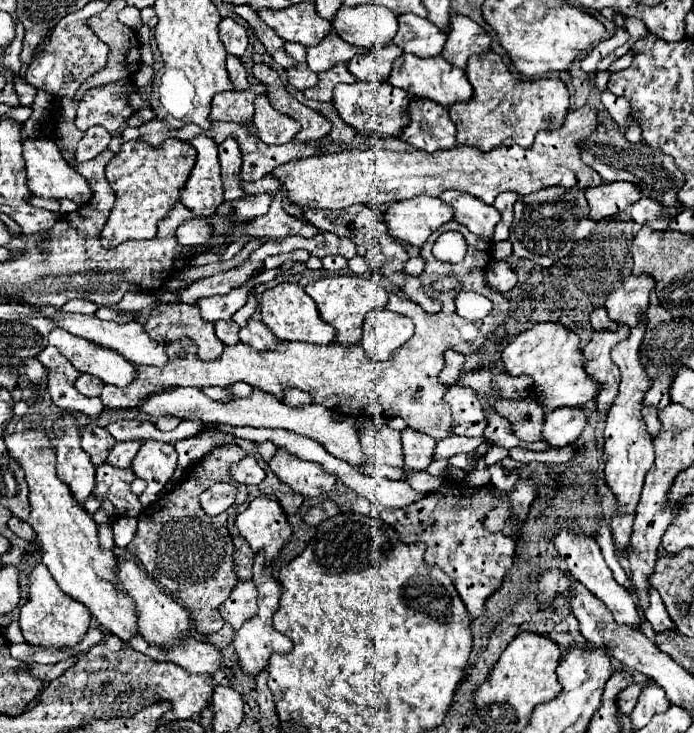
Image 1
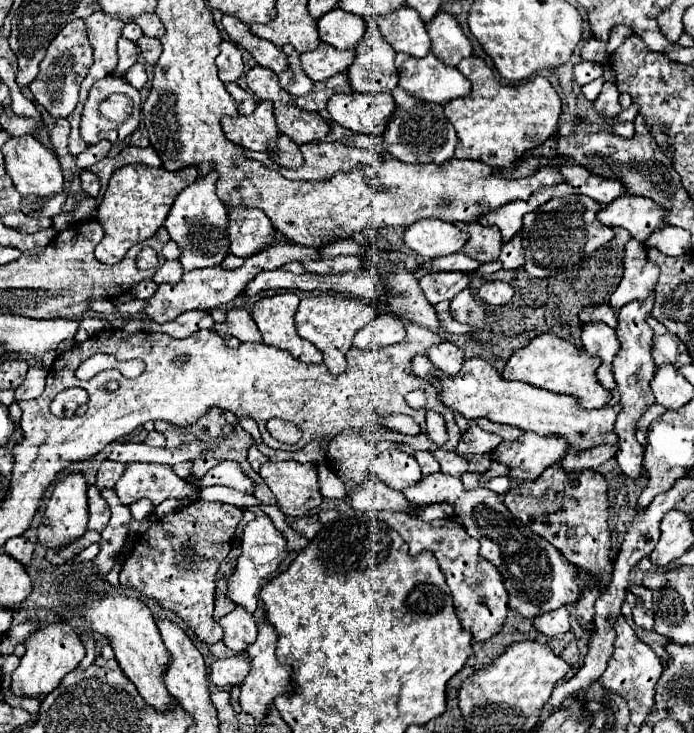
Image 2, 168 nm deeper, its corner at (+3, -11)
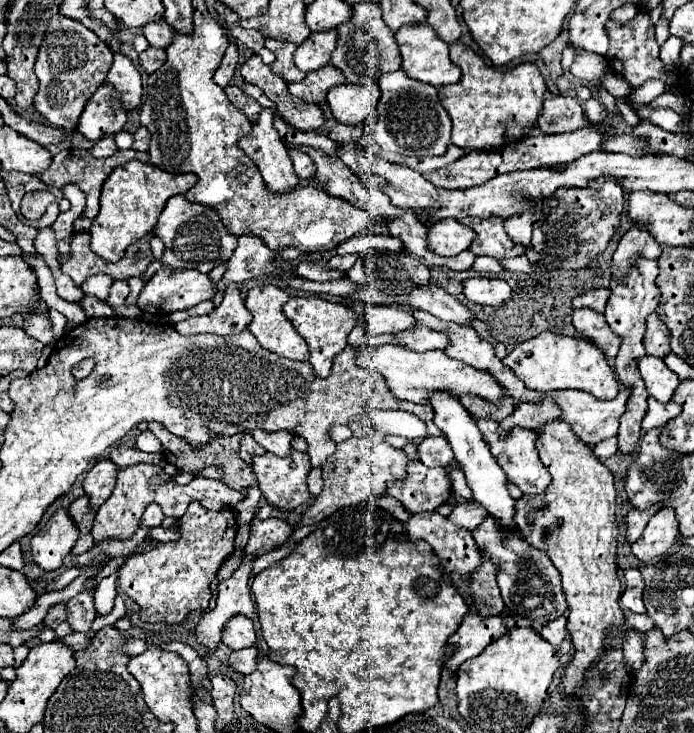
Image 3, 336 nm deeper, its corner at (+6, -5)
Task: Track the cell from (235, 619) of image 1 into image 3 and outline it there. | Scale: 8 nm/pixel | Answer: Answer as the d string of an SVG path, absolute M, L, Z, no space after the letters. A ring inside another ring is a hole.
M235 615L227 621L227 625L223 627L221 633L221 641L237 651L237 649L245 649L245 647L253 647L255 645L255 627L253 621L249 617L243 615Z

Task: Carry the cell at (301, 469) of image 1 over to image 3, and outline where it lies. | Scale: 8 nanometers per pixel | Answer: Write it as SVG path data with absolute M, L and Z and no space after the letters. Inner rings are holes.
M291 451L291 455L285 457L285 459L277 457L273 453L265 453L265 455L253 459L253 471L257 475L257 483L259 483L261 493L275 507L291 511L291 509L295 509L295 507L305 505L305 503L311 501L311 493L307 489L307 475L311 471L311 461L309 461L307 453Z

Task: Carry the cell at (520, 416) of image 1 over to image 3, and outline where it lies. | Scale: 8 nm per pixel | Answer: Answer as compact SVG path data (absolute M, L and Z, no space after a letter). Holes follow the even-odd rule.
M465 395L461 397L461 403L465 405L465 409L475 417L475 419L487 419L487 421L503 421L507 415L513 413L513 401L507 397L505 401L501 401L499 405L487 403L483 399Z

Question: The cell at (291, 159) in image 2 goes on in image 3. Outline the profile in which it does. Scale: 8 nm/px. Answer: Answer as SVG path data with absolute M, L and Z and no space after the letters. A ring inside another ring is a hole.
M289 147L289 155L291 155L291 161L293 161L295 173L299 177L303 177L303 179L313 179L315 177L315 165L313 165L313 161L307 153L303 153L297 147Z

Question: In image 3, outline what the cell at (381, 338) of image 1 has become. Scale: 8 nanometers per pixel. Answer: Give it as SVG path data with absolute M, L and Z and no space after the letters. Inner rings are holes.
M371 305L365 309L365 333L367 335L399 333L413 323L415 323L413 315L403 309L397 309L395 305Z

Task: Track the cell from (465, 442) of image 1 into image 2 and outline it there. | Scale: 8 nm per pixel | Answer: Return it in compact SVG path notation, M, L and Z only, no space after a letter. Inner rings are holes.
M474 425L474 427L470 427L466 431L464 441L460 441L460 445L456 447L456 451L460 455L468 455L468 453L490 453L500 443L502 443L502 439L498 435L486 433L478 425Z

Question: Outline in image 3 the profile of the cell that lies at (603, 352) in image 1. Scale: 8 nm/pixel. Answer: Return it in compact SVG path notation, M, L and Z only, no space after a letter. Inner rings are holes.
M587 307L575 309L573 311L573 325L575 325L577 333L581 333L585 339L593 341L609 361L615 359L621 339L609 329L609 325L601 313L587 309Z

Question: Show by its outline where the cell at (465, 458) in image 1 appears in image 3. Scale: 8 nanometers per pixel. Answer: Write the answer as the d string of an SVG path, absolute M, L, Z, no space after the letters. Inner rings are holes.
M613 437L613 439L607 439L607 441L599 443L599 445L595 445L593 455L599 457L599 459L607 459L607 457L615 455L615 451L617 451L617 439Z

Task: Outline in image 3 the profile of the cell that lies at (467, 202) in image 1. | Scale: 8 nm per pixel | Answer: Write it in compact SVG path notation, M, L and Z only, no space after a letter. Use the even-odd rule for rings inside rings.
M469 217L465 219L465 223L475 231L475 241L471 243L471 249L469 249L473 255L503 259L503 257L513 257L521 253L521 249L515 249L513 241L505 233L501 217L489 217L489 219Z

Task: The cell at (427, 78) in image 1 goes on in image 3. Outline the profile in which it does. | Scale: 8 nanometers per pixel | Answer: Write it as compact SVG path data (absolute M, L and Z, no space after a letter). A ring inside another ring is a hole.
M427 23L409 25L409 27L401 29L395 35L395 39L397 39L399 51L401 51L401 57L403 57L401 69L407 77L411 77L415 81L429 83L433 87L451 85L451 83L457 83L461 79L461 69L457 65L453 65L451 59L449 59L449 45L445 41L441 41L437 37L437 33Z

